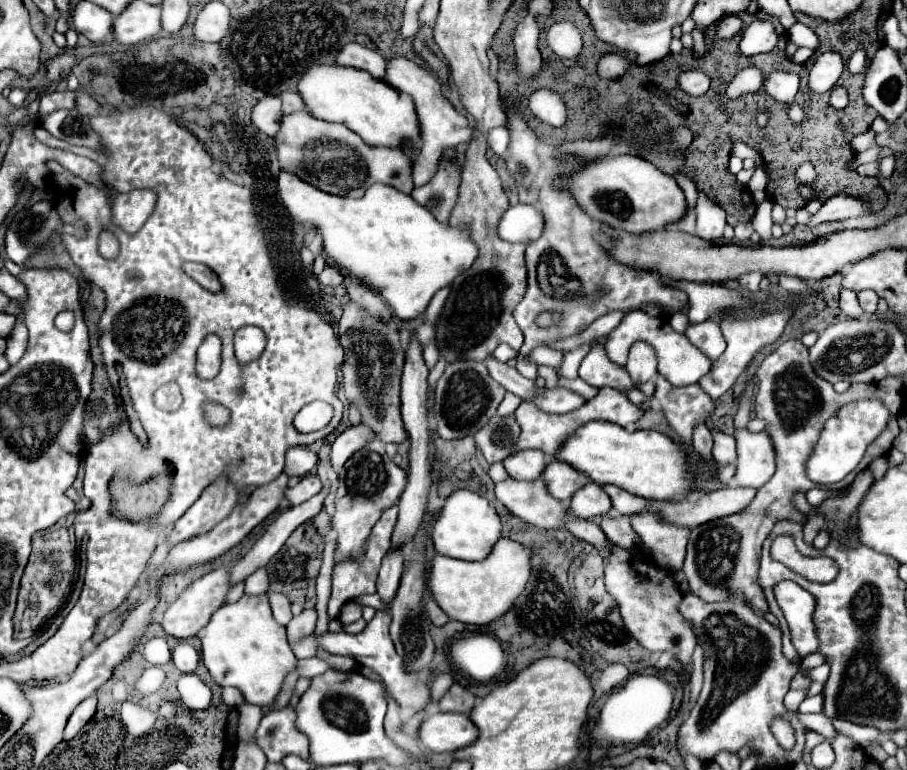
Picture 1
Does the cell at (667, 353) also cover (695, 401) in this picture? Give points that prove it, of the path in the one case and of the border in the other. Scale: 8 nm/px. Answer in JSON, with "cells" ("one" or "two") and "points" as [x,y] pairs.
{"cells":"two","points":[[657,373],[664,376],[675,387],[684,387],[698,383]]}

